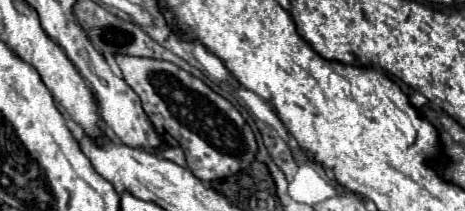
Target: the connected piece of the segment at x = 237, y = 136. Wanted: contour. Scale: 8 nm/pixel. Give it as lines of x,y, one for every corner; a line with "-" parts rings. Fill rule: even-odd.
116,56
116,64
126,84
140,96
142,108
156,132
184,150
188,170
198,180
220,180
244,174
256,160
258,144
252,128
226,98
216,94
202,80
172,62
154,58

